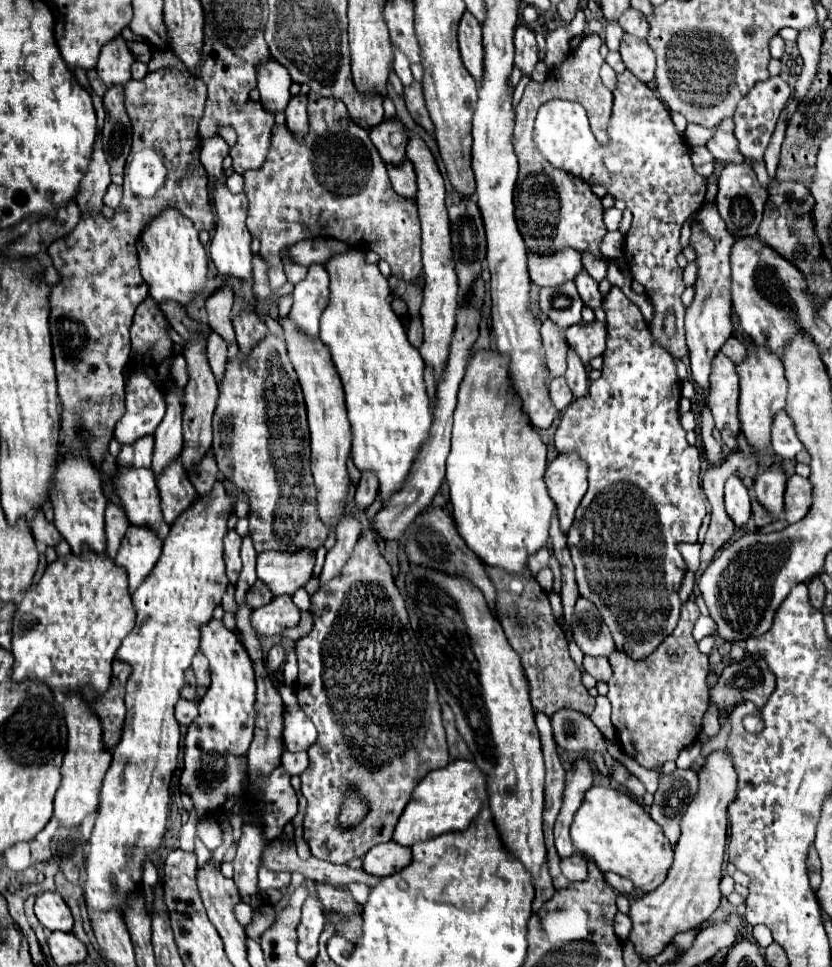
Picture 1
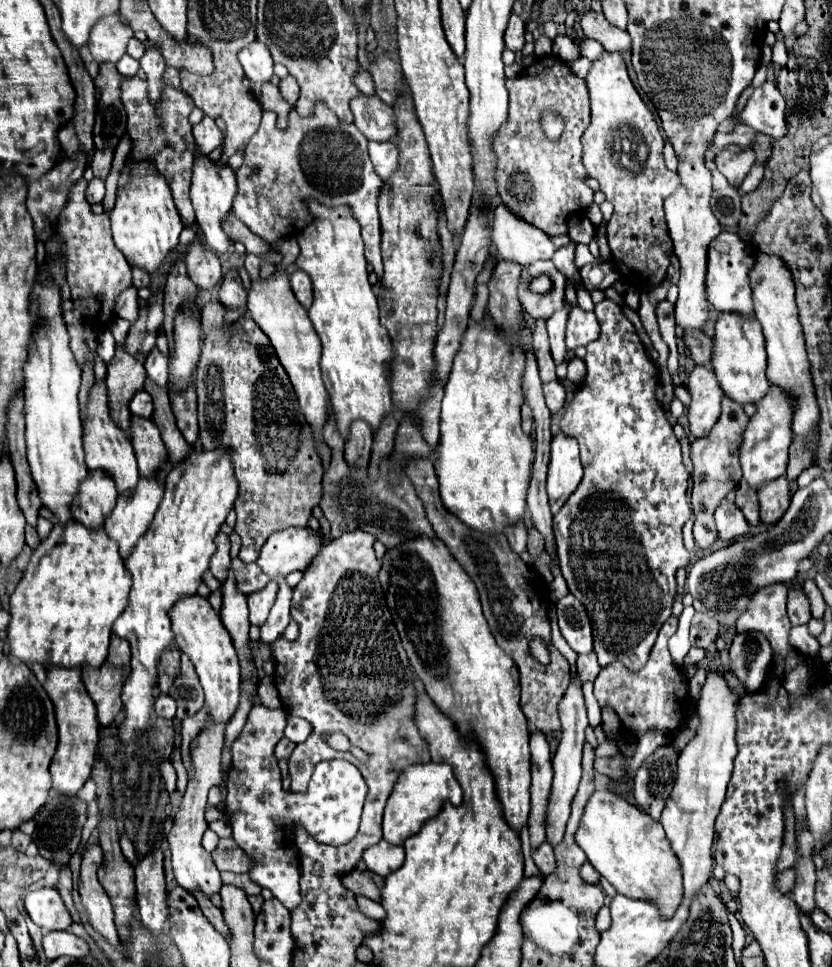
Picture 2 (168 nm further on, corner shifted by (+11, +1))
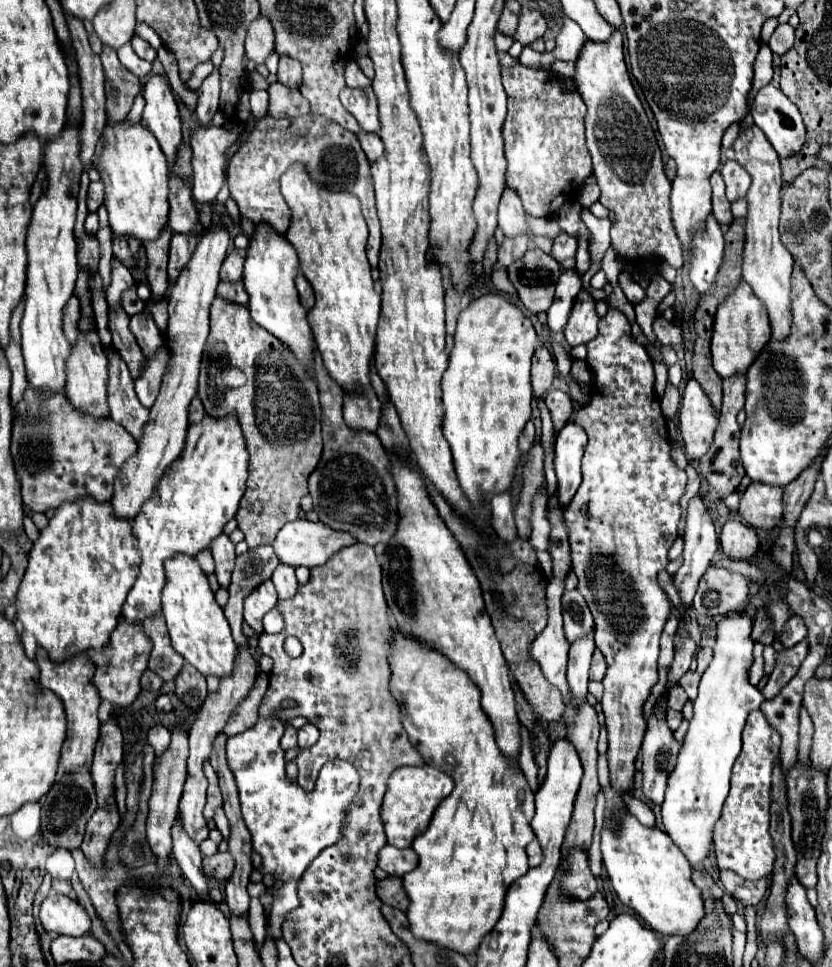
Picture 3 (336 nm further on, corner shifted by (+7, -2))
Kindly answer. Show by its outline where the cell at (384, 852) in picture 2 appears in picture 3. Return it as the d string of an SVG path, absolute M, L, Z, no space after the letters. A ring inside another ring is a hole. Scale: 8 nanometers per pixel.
M384 845L378 853L378 867L392 877L402 877L404 873L412 871L416 863L418 859L412 849L396 849L392 845Z

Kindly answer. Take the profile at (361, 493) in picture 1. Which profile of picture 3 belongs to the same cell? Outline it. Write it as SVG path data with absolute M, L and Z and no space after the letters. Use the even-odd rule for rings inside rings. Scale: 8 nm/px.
M374 391L368 395L344 395L344 421L354 431L378 431L380 401Z

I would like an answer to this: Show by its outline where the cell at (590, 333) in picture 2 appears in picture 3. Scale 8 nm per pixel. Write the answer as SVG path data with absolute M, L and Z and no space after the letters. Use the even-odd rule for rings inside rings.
M580 291L576 303L572 307L572 315L568 319L568 327L564 331L566 341L570 347L586 345L588 341L596 339L598 335L598 315L594 309L594 299L588 291Z

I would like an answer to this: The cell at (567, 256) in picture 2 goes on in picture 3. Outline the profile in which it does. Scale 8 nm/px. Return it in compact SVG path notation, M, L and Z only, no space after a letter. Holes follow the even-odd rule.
M562 231L562 233L554 239L554 247L552 247L552 253L550 253L550 255L552 255L558 263L562 263L564 259L574 257L574 255L576 255L576 249L578 249L576 239Z

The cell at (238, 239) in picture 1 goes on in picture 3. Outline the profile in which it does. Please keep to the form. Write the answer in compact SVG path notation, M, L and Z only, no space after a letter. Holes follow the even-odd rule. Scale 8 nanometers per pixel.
M236 123L234 131L226 131L224 127L208 127L208 129L194 129L192 137L190 137L190 145L192 145L192 165L194 165L194 181L192 181L192 195L200 205L210 205L218 191L222 189L224 181L226 181L226 173L228 173L228 157L226 151L230 149L230 145L234 145L234 141L240 135L240 123Z

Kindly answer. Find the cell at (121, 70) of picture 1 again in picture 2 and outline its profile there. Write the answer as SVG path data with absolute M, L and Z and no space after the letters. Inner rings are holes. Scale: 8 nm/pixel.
M112 14L96 22L90 32L88 46L98 62L118 62L124 56L126 44L132 36L132 28L120 20L120 14Z

